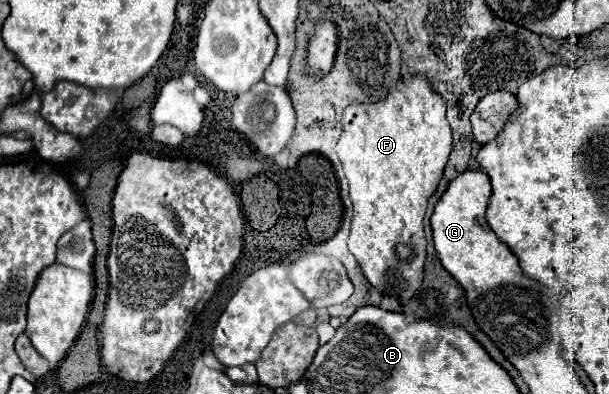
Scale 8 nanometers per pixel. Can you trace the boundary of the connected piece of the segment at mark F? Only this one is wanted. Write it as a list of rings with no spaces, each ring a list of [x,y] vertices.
[[[424,77],[400,79],[380,105],[350,105],[344,111],[344,133],[336,145],[336,153],[344,165],[354,205],[348,249],[356,257],[368,283],[382,295],[396,297],[400,305],[406,305],[416,295],[424,279],[426,237],[422,219],[430,197],[444,175],[450,151],[452,135],[446,121],[444,99],[438,93],[432,93]]]

